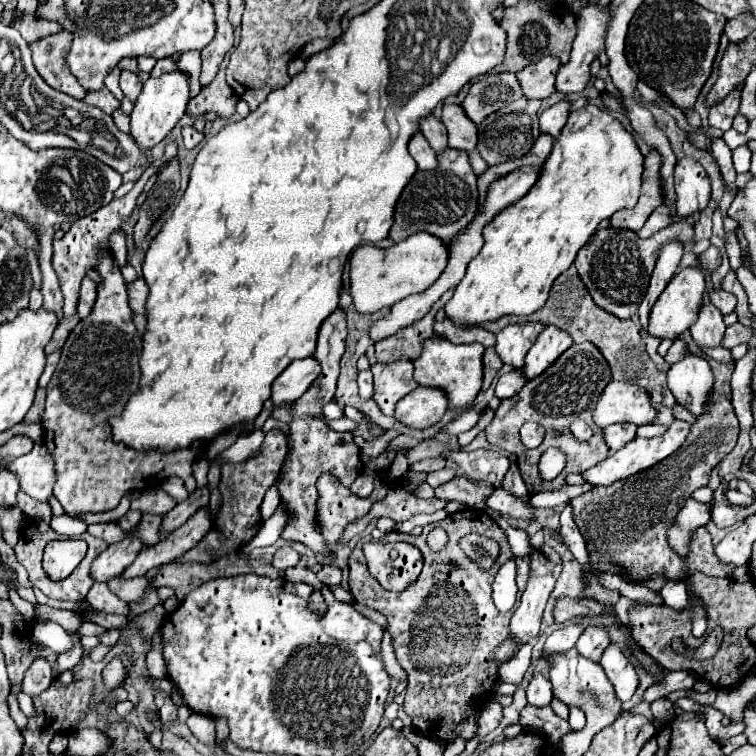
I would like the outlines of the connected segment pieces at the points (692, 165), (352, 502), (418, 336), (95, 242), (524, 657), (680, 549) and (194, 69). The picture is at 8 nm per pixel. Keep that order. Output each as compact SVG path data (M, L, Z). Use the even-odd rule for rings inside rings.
M680 158L674 168L678 216L702 212L710 200L710 180L694 158Z
M320 474L316 486L318 486L316 524L320 524L318 526L320 534L328 544L336 544L344 532L344 526L366 516L372 504L384 498L388 492L384 480L378 480L378 488L374 488L370 498L358 498L346 486L342 486L342 482L332 474Z
M454 288L444 292L444 296L440 296L440 300L432 306L432 310L422 320L396 332L396 336L390 336L388 340L382 340L380 344L376 344L378 362L394 362L398 358L408 358L414 362L422 352L422 342L432 336L432 324L434 324L436 312L446 304L446 300L452 294L454 294Z
M175 142L168 144L165 148L164 155L161 159L152 162L149 168L138 178L136 186L122 198L116 198L112 200L108 206L100 208L98 212L86 216L86 218L80 218L76 220L70 230L64 234L64 238L60 240L54 240L54 256L52 256L52 266L54 266L54 272L58 274L58 280L60 280L60 290L64 294L64 316L72 316L76 314L76 302L78 302L78 290L80 290L80 282L82 278L86 276L86 272L96 266L96 256L98 256L98 246L104 246L108 248L108 236L114 232L114 230L120 230L120 224L130 216L130 212L134 210L136 206L136 198L140 196L140 192L144 190L146 180L148 180L154 174L157 174L161 168L171 159L176 156L178 146Z
M524 644L518 656L500 668L500 680L522 680L530 666L530 654L532 654L532 646Z
M688 498L682 510L676 514L672 526L668 528L670 548L680 556L688 556L694 532L706 526L708 522L710 522L710 504L702 504L696 502L694 498Z
M198 50L183 52L180 56L180 60L176 62L179 69L188 71L191 76L190 81L190 98L198 96L200 94L200 82L199 76L201 74L201 53Z

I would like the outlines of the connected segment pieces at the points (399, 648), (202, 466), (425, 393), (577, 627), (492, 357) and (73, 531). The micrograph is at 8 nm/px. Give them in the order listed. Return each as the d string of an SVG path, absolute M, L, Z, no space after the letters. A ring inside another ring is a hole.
M466 508L456 512L454 516L444 518L440 526L448 534L448 544L441 553L434 553L426 544L426 534L430 526L425 526L422 536L410 536L400 532L388 532L382 542L408 542L414 544L422 552L424 568L420 578L402 592L384 590L378 580L372 578L364 564L362 546L373 540L371 535L361 538L356 550L350 554L350 592L356 602L370 606L382 612L388 618L388 630L392 632L392 646L400 666L408 674L408 688L404 698L404 712L412 718L412 724L422 726L416 728L422 736L436 738L444 744L454 742L456 738L472 740L478 730L478 714L482 704L492 696L492 686L498 682L498 668L503 662L492 658L492 651L502 644L508 636L508 618L519 606L530 573L530 556L514 558L508 538L504 530L490 518L484 510ZM466 534L482 534L492 538L500 546L500 554L494 566L482 570L476 562L472 562L460 548L460 538ZM514 558L517 564L516 584L517 600L514 608L508 612L496 610L492 602L492 582L498 568ZM452 564L460 564L460 568L452 568ZM444 640L452 640L444 642ZM438 726L438 728L428 728Z
M200 460L200 462L194 462L194 466L192 466L192 474L194 474L194 478L196 478L196 482L198 482L198 488L200 488L200 484L206 484L208 480L206 480L206 476L208 476L208 460Z
M416 388L396 404L396 420L408 428L424 430L436 424L446 412L446 396L436 388Z
M572 622L572 624L566 624L566 626L558 628L556 632L552 632L546 638L544 652L566 652L568 648L572 648L576 644L576 640L584 632L584 628L586 626L582 622Z
M486 348L482 360L484 360L484 386L482 386L482 390L488 390L492 380L494 380L494 376L502 368L502 360L494 354L494 348Z
M62 514L52 518L50 528L54 528L58 534L64 534L64 536L80 536L86 530L86 524L78 518L70 518L68 514Z

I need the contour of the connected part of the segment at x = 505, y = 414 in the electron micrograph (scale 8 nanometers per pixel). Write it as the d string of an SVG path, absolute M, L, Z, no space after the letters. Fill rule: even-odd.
M572 344L546 372L542 372L542 376L536 376L534 380L526 382L522 392L518 392L512 400L502 400L494 420L490 422L490 426L484 430L488 442L492 446L496 446L498 450L506 450L506 452L514 452L518 456L518 468L522 474L522 480L528 488L528 494L538 494L542 490L558 490L560 486L564 486L564 478L572 472L584 472L592 466L596 466L600 460L604 460L608 456L608 446L604 446L604 438L602 438L602 430L596 428L596 424L592 422L592 408L596 406L596 400L600 398L600 392L604 390L604 384L608 384L608 380L612 380L610 376L610 368L608 362L604 360L604 356L598 352L598 348L594 348L594 344ZM576 418L582 418L588 422L588 426L592 428L594 436L586 442L578 442L572 438L568 426L570 422L574 422ZM524 422L538 422L546 428L546 438L544 442L530 450L530 458L526 458L526 448L520 442L518 430ZM548 448L560 448L566 456L568 456L568 464L562 470L562 474L552 480L546 482L540 478L538 474L538 458L540 454Z

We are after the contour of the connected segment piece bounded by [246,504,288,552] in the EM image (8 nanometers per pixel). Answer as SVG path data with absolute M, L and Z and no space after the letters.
M280 504L280 506L276 508L276 512L274 512L268 520L262 522L260 532L252 538L252 542L248 542L246 550L250 552L250 550L256 548L256 546L272 546L272 544L280 538L280 532L284 530L284 524L286 524L286 522L288 522L286 510L284 510L284 506Z

